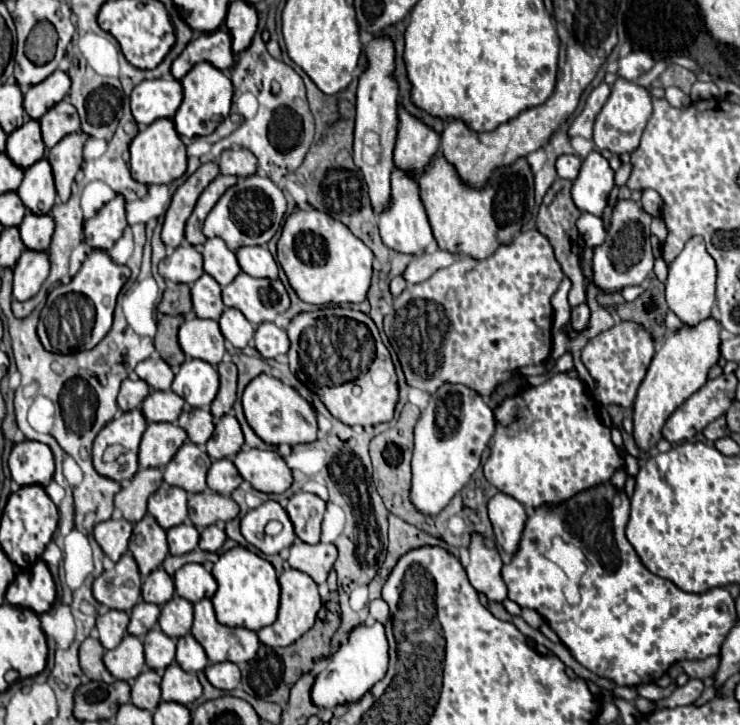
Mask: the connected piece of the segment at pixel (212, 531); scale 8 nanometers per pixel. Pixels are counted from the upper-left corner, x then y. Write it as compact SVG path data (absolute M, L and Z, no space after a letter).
M209 525L201 531L201 537L199 537L199 549L201 551L209 551L209 553L215 553L223 543L225 543L227 535L221 527L217 525Z

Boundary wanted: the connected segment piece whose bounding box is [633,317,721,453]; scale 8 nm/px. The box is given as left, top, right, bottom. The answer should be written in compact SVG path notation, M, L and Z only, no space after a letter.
M711 317L701 321L697 327L683 327L679 333L669 335L657 349L633 403L633 439L643 453L653 451L653 447L663 439L661 429L669 415L701 385L705 385L709 369L719 361L719 341L719 325Z

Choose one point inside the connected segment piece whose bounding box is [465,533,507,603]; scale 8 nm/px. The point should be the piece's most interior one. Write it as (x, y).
(484, 570)

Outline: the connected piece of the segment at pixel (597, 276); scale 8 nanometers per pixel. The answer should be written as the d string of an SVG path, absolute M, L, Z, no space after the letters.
M617 201L609 219L609 229L605 229L605 241L597 247L593 247L593 259L591 259L591 269L593 269L593 283L595 287L605 293L621 293L623 287L631 285L641 285L649 273L653 271L653 251L651 251L651 215L643 211L643 207L635 201Z

